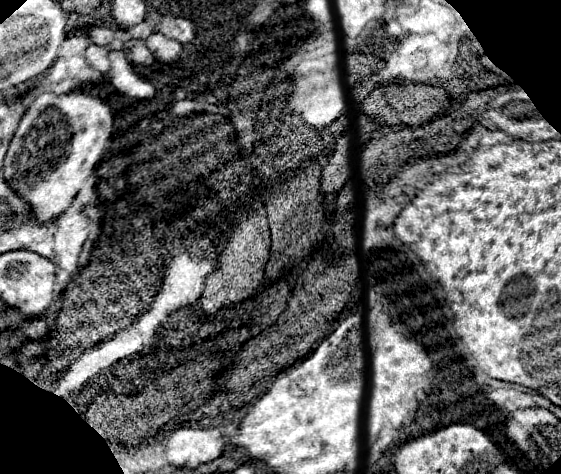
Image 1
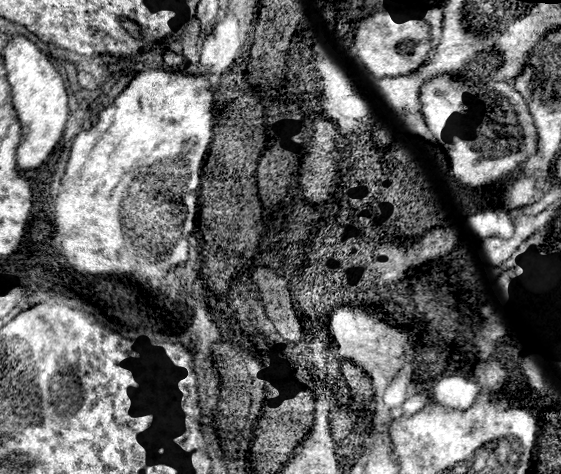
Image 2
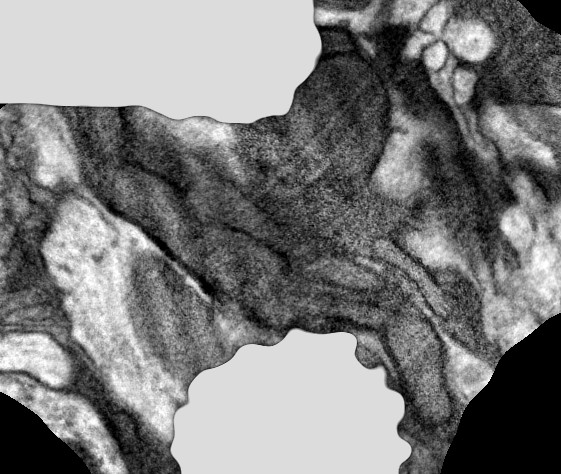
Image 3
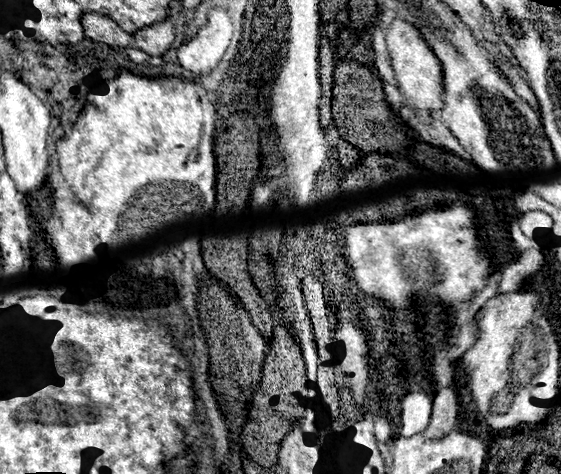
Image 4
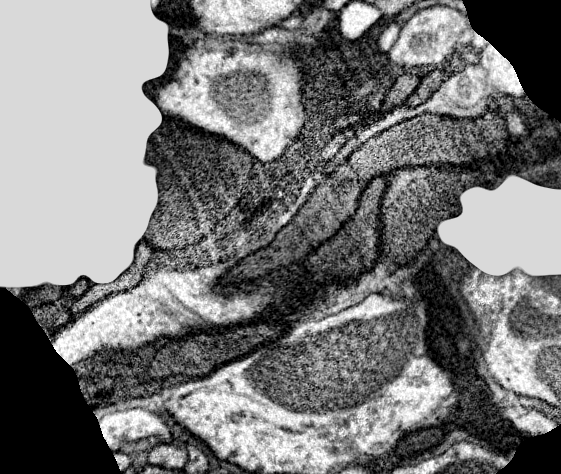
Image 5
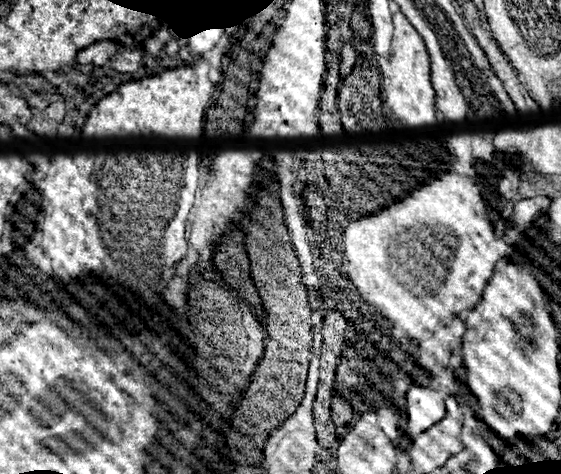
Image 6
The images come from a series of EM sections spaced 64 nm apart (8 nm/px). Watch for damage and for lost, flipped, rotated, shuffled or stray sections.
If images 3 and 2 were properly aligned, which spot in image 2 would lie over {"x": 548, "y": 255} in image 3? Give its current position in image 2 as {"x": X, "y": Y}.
{"x": 455, "y": 437}

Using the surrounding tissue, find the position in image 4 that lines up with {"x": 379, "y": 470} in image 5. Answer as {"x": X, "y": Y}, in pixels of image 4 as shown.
{"x": 34, "y": 213}

